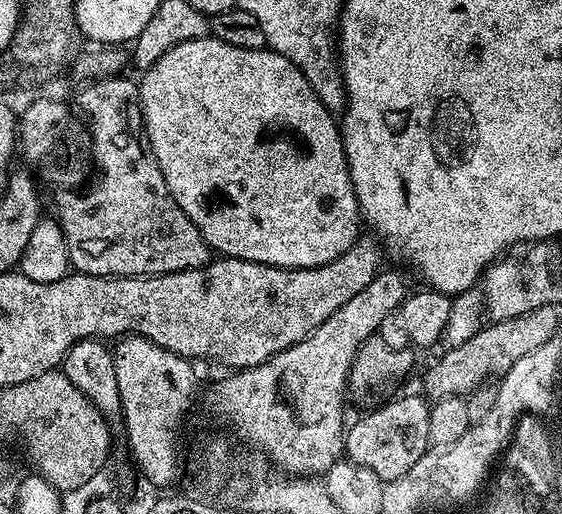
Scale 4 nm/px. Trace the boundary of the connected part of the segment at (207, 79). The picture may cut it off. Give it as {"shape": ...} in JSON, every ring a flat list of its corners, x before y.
{"shape":[[208,35,201,39,189,39,185,43,177,43,177,47,165,51,165,55,161,55,161,59,157,59,157,63,153,63,153,67,145,70,140,77,143,78,138,78,137,84,139,87,139,102,143,108,143,126,147,132,147,138,151,144,153,155,161,167,161,175,165,175,165,183,169,187,173,199,177,199,177,207,181,207,181,211,185,211,185,215,189,215,189,219,193,219,193,223,199,228,201,235,216,254,223,257,239,257,242,261,252,261,253,263,261,263,262,265,275,265,278,269,316,269,333,259,337,259,342,253,347,253,351,250,351,246,359,240,361,236,361,230,359,230,359,225,361,226,359,200,353,191,353,183,349,175,347,156,343,150,343,134,340,122,337,120,336,114,332,110,327,109,322,99,315,94,313,87,305,79,305,75,301,75,301,71,297,71,297,67,293,67,293,63,289,63,289,59,285,59,285,55,274,53,270,47,262,49,233,47,233,43,225,43,221,39]]}

